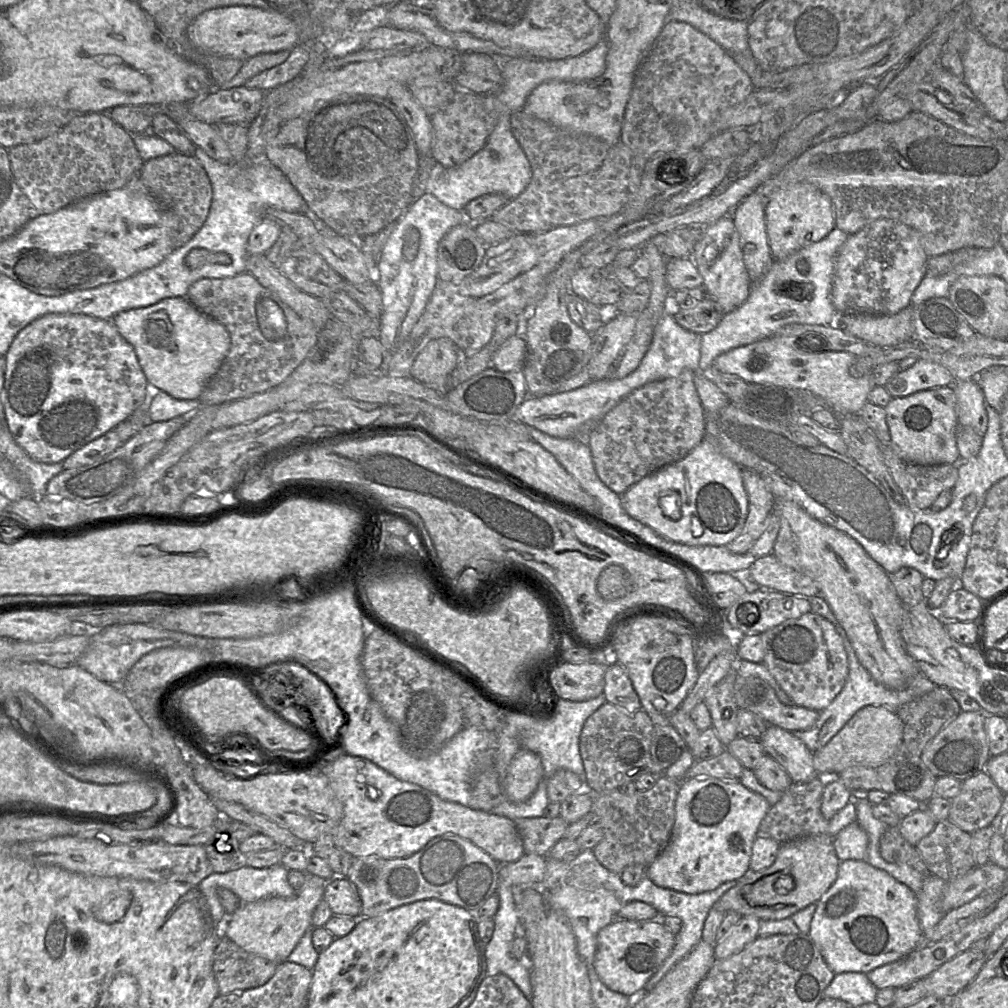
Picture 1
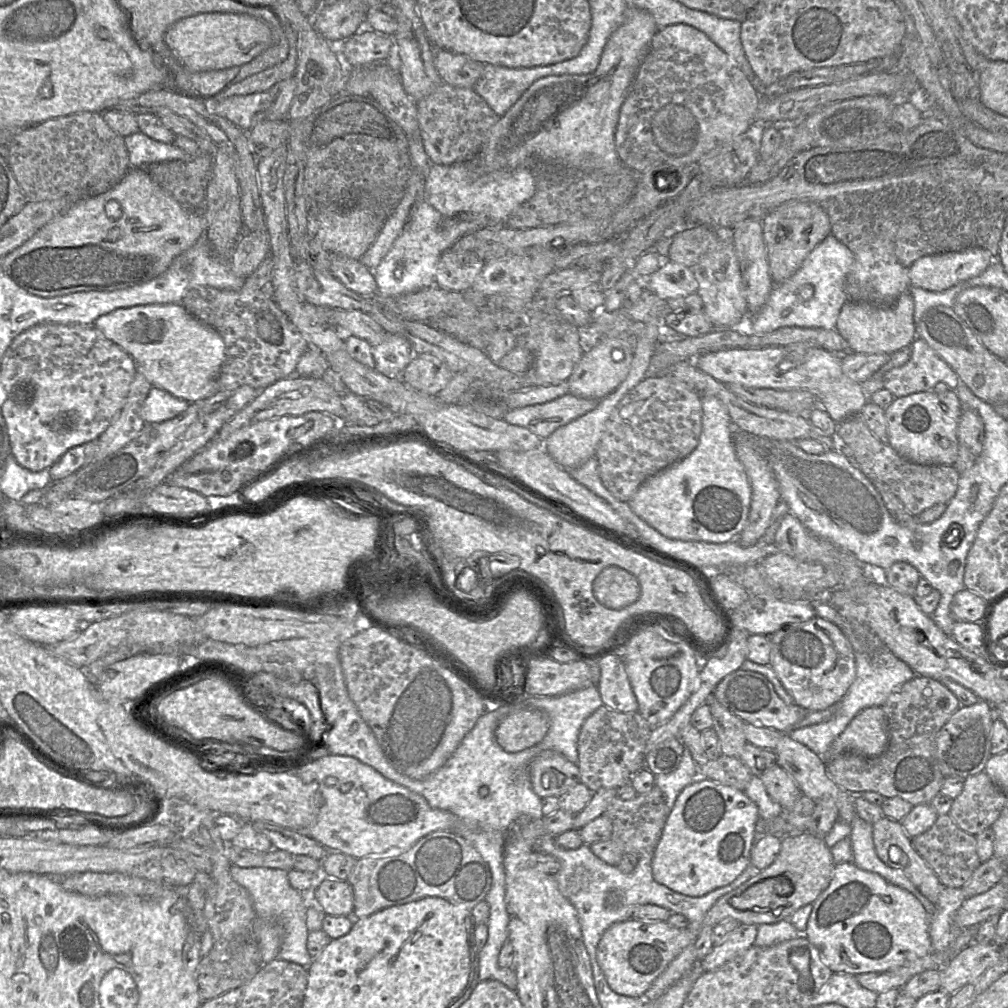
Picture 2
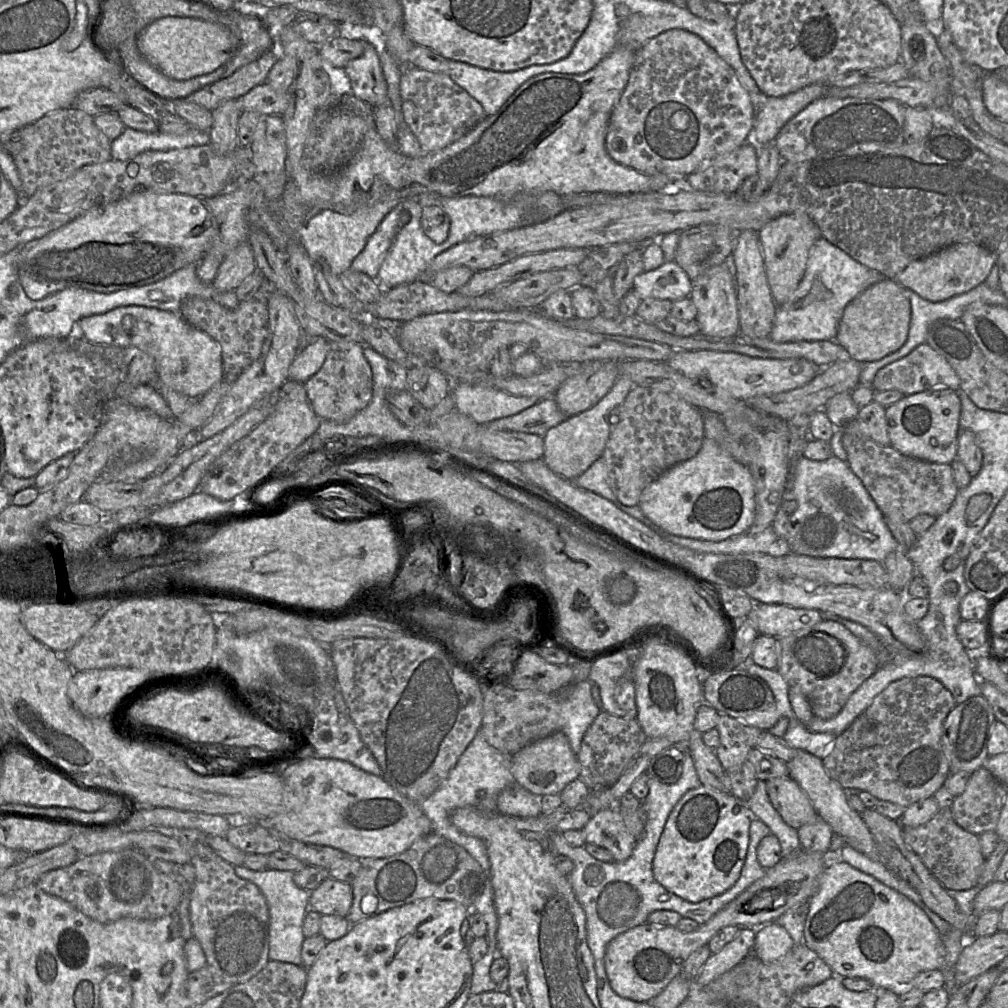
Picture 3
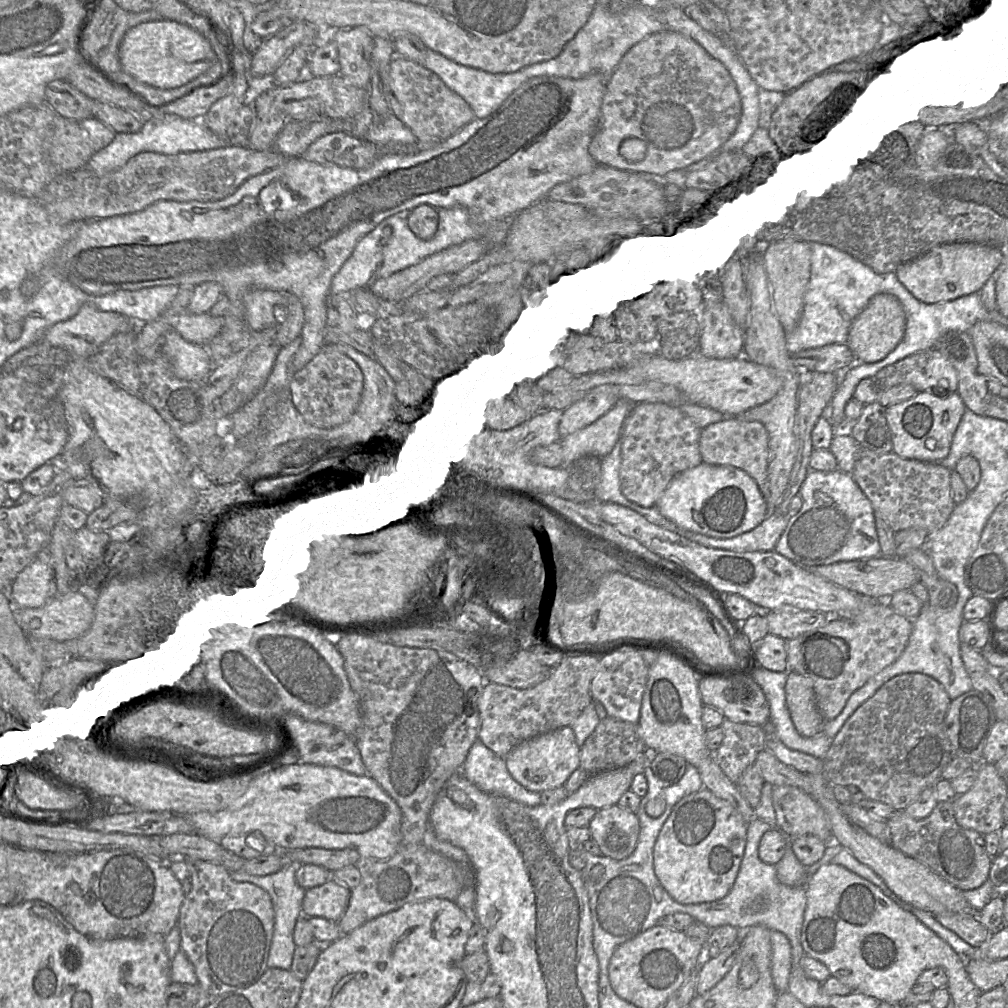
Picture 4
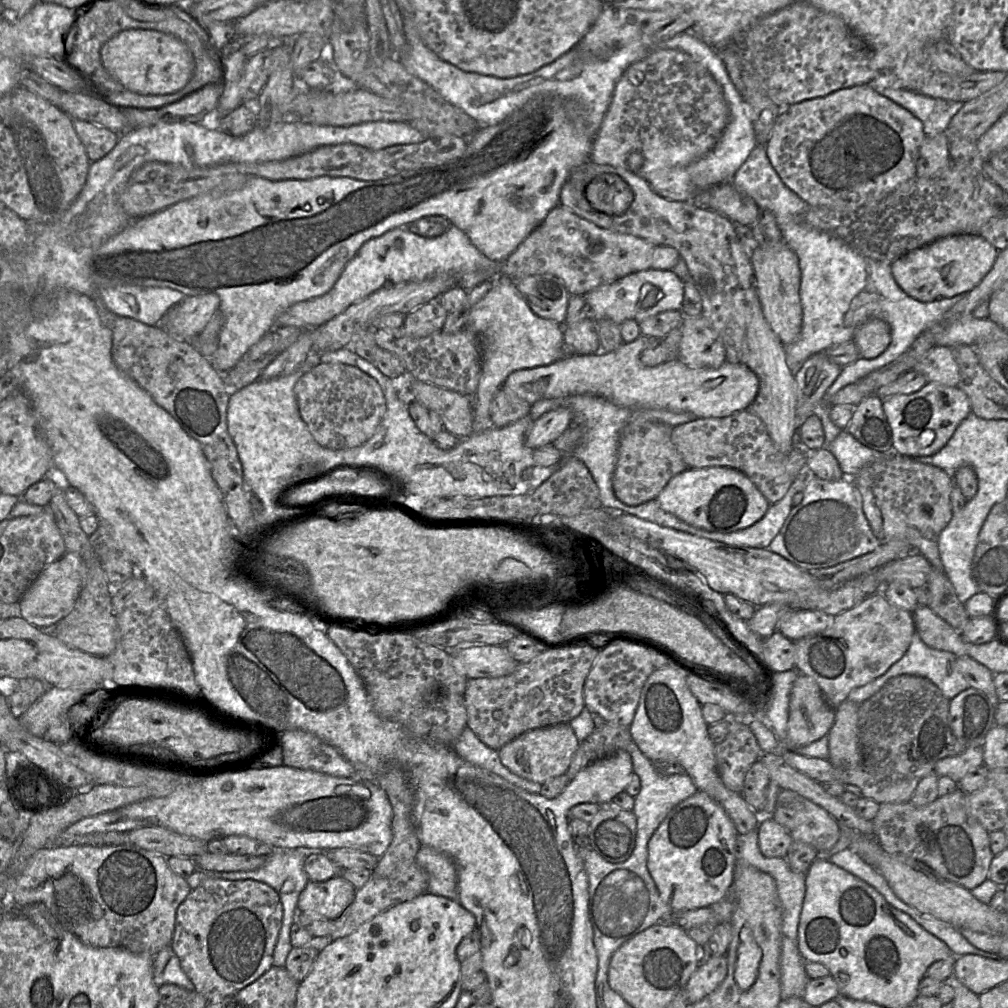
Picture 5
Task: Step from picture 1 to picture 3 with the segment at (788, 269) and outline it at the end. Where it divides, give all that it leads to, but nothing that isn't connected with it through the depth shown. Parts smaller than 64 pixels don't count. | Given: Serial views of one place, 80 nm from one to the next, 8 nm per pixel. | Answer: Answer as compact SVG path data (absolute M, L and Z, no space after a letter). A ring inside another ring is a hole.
M821 237L810 249L805 274L794 294L786 303L777 306L769 338L779 343L836 339L838 325L846 305L864 290L885 279L887 278L882 273L861 264Z

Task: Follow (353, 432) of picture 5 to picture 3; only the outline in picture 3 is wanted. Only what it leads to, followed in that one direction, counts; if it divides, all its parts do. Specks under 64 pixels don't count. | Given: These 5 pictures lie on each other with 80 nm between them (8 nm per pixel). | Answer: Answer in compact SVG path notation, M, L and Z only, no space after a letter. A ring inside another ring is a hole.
M354 341L331 342L330 350L322 367L303 383L310 406L321 420L346 423L364 409L372 399L373 374L363 353L364 346L362 343Z

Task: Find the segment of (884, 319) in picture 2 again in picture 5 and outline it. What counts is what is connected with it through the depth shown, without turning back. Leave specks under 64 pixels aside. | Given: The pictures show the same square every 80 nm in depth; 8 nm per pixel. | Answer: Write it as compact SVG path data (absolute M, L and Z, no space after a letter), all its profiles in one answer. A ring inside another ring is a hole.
M870 318L857 328L853 342L859 350L860 358L876 358L891 342L890 327L881 319Z

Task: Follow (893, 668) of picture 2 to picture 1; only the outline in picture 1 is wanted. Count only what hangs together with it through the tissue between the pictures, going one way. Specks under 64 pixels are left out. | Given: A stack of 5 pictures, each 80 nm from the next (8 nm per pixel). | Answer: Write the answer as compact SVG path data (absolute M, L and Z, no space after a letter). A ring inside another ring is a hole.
M816 595L808 597L808 599L811 605L811 613L820 615L831 622L834 625L837 633L841 636L847 654L849 668L847 680L843 689L827 708L819 712L819 717L816 723L810 729L792 731L793 735L799 738L809 750L815 752L824 747L844 727L844 725L855 715L858 710L866 706L883 706L895 712L896 709L901 705L908 703L926 693L929 693L937 687L922 673L916 674L912 678L911 682L901 690L889 689L875 681L859 662L845 630L836 619L824 598L820 595Z

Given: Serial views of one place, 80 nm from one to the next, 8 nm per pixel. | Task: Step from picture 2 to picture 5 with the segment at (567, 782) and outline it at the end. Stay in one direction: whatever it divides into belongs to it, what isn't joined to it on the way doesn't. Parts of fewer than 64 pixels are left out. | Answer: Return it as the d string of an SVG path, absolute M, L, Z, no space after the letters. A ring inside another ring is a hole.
M562 723L528 731L503 746L498 753L502 764L512 773L543 784L567 772L580 744L570 724Z

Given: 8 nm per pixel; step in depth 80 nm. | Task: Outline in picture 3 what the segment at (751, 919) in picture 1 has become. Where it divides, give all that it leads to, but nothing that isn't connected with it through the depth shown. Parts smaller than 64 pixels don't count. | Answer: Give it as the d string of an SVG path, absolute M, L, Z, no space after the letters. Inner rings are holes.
M740 927L735 937L719 952L711 954L702 966L695 983L704 986L730 970L752 952L757 928Z

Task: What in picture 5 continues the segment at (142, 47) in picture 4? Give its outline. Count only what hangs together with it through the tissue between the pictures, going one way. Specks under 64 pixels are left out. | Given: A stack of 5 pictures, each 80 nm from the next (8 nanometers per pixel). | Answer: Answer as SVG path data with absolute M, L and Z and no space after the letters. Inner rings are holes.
M129 29L107 41L101 48L106 70L129 89L142 94L170 94L190 81L195 62L185 43L177 37L152 29Z

